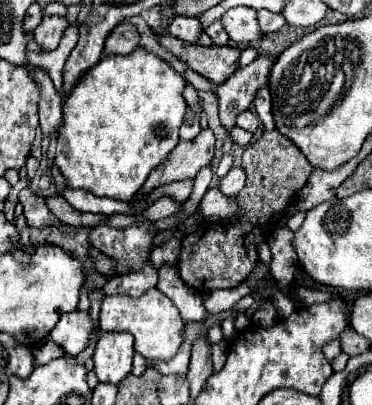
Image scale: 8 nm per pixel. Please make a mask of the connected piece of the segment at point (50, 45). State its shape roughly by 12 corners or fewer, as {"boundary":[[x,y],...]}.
{"boundary":[[44,17],[34,29],[42,53],[54,51],[66,17]]}

